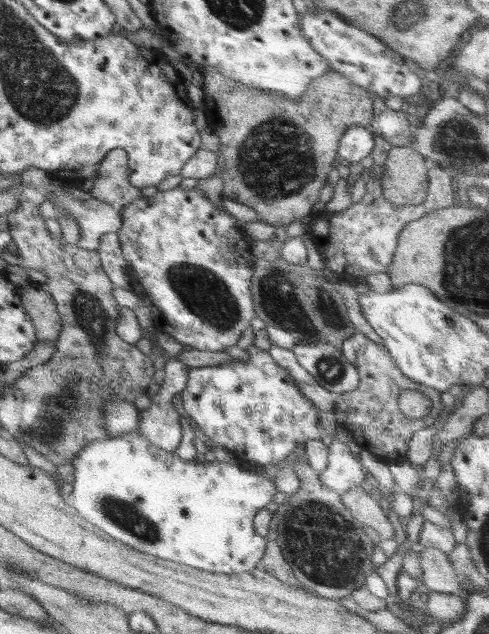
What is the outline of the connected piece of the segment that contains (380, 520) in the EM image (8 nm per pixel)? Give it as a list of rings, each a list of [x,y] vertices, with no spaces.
[[[361,486],[353,487],[340,495],[340,499],[355,519],[371,526],[382,540],[395,540],[396,531],[387,517],[386,507],[372,493]]]

